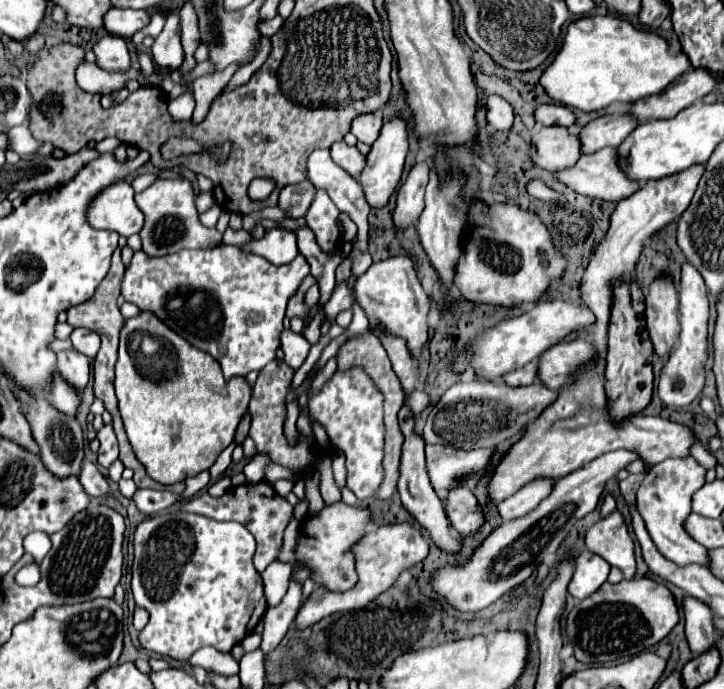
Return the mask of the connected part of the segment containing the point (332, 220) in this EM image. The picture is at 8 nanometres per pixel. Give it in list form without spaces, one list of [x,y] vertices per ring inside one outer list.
[[[317,190],[307,210],[305,222],[315,232],[319,248],[327,254],[341,246],[341,238],[339,238],[341,232],[337,226],[337,216],[339,216],[339,210],[335,204],[331,204],[331,198],[327,198],[325,190]]]

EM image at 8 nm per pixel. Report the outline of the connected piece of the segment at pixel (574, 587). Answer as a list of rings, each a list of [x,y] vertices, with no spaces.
[[[583,550],[577,558],[575,558],[575,570],[573,570],[573,578],[569,582],[569,594],[577,600],[587,598],[589,594],[593,594],[609,576],[611,566],[597,554]]]

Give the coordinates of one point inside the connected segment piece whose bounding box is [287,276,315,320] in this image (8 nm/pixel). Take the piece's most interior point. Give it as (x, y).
(296, 309)

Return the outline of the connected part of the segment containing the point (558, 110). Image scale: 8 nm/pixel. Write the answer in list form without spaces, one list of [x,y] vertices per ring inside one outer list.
[[[543,104],[535,110],[535,120],[543,126],[573,126],[575,124],[575,114],[561,104]]]

